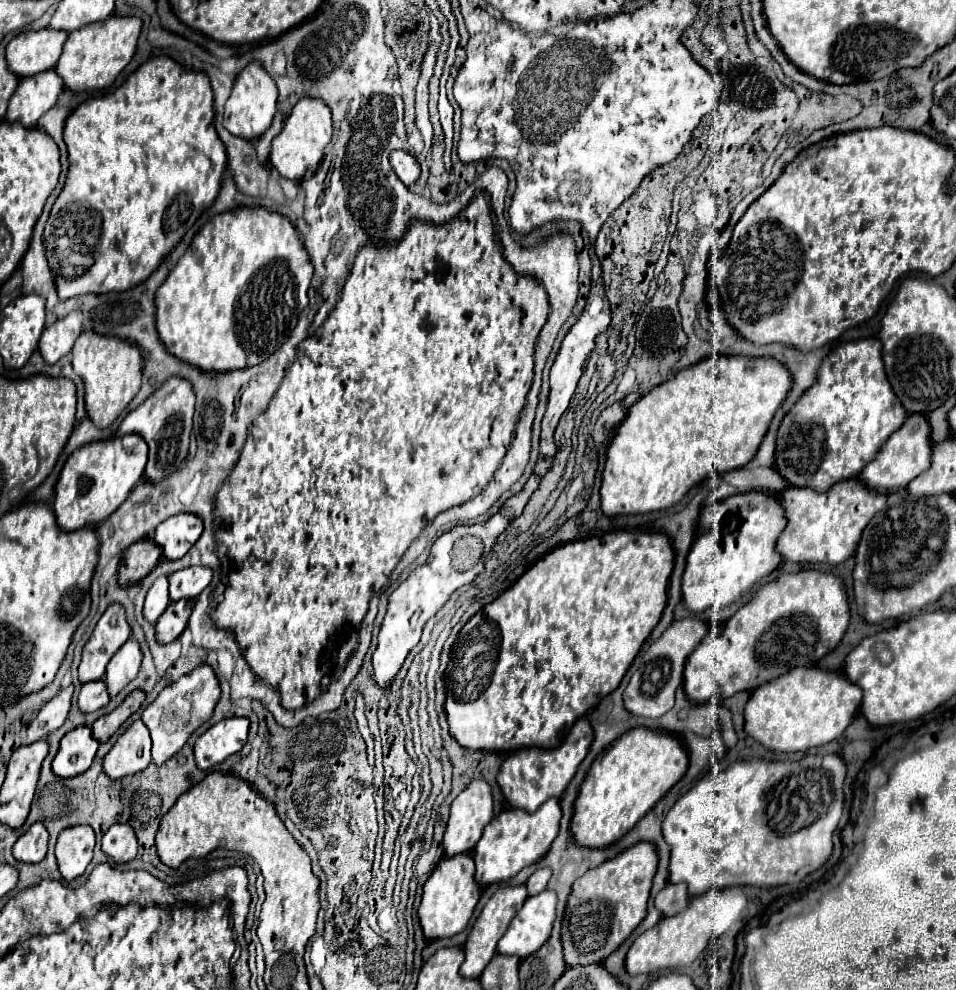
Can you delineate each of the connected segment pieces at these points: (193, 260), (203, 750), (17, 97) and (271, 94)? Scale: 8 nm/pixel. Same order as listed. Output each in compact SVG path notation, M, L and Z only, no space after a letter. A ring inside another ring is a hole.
M237 209L213 217L193 239L175 269L159 287L157 333L165 349L181 361L205 373L225 373L253 367L273 355L291 335L301 311L307 307L307 289L313 265L299 241L295 227L281 215L267 209Z
M231 717L223 719L221 723L209 727L203 735L195 741L195 763L199 769L209 769L229 755L241 751L247 743L249 719L247 717Z
M55 69L43 71L35 77L23 77L9 99L9 109L5 115L7 123L19 123L27 129L35 127L39 117L57 103L61 89L63 81Z
M251 61L235 79L233 91L225 103L223 127L237 137L255 139L255 137L261 137L269 129L275 111L277 111L277 85L269 77L269 73L261 67L261 63Z

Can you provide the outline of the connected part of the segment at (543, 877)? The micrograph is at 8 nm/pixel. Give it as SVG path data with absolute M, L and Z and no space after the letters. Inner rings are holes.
M549 867L537 869L537 871L527 879L527 883L525 883L529 895L537 895L537 893L541 893L541 891L547 887L549 877L551 877L551 869L549 869Z

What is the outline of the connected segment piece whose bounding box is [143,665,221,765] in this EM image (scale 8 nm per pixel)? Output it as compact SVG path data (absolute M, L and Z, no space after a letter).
M201 665L189 675L183 675L179 681L167 685L157 699L145 707L143 723L151 729L153 739L153 763L163 765L169 757L173 757L191 737L191 733L203 725L211 715L219 699L219 681L209 665Z

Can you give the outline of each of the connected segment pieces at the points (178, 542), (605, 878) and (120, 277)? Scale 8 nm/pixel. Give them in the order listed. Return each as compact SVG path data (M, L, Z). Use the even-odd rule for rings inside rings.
M179 513L165 519L155 531L155 545L165 559L181 559L203 533L203 521L191 513Z
M641 841L599 867L589 869L573 883L561 927L561 943L569 967L601 963L637 929L647 915L647 899L655 871L655 845Z
M155 57L143 63L135 73L127 77L127 81L111 95L107 97L91 97L83 101L69 117L65 125L65 143L69 149L69 173L67 173L67 183L57 197L51 215L45 225L45 251L47 251L47 261L49 267L55 275L55 285L57 293L61 299L71 299L77 295L87 295L87 293L109 293L109 291L127 291L139 283L143 283L163 261L165 255L173 251L173 247L183 239L183 235L193 227L193 223L201 217L205 209L211 207L215 201L219 187L221 187L221 177L227 165L227 155L225 155L225 145L219 139L215 127L213 127L213 91L207 81L205 73L195 73L183 69L179 63L175 63L171 57Z

